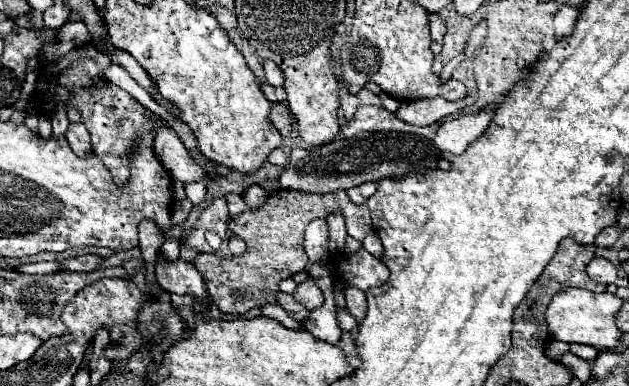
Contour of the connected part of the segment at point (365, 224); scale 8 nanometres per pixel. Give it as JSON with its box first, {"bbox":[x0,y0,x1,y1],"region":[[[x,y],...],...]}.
{"bbox":[193,190,373,316],"region":[[[277,190],[267,196],[265,206],[229,218],[227,220],[229,230],[245,240],[247,250],[241,256],[233,256],[233,258],[221,258],[217,254],[197,254],[193,258],[193,266],[203,274],[213,304],[223,314],[241,314],[241,316],[253,308],[261,308],[265,304],[277,304],[279,282],[307,268],[307,254],[303,250],[305,226],[315,218],[327,218],[335,210],[341,210],[345,214],[347,232],[355,240],[361,242],[373,230],[369,208],[365,204],[361,206],[353,204],[347,198],[345,190],[329,192],[329,194]]]}

